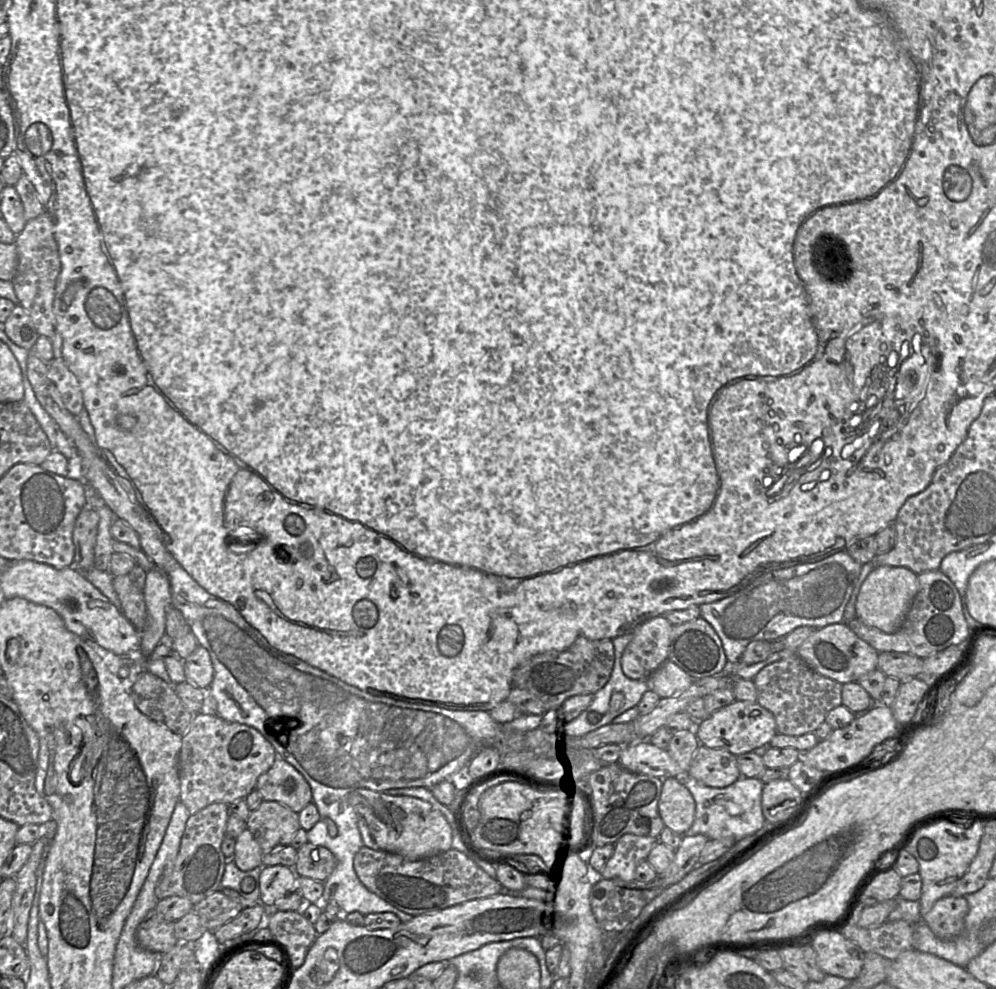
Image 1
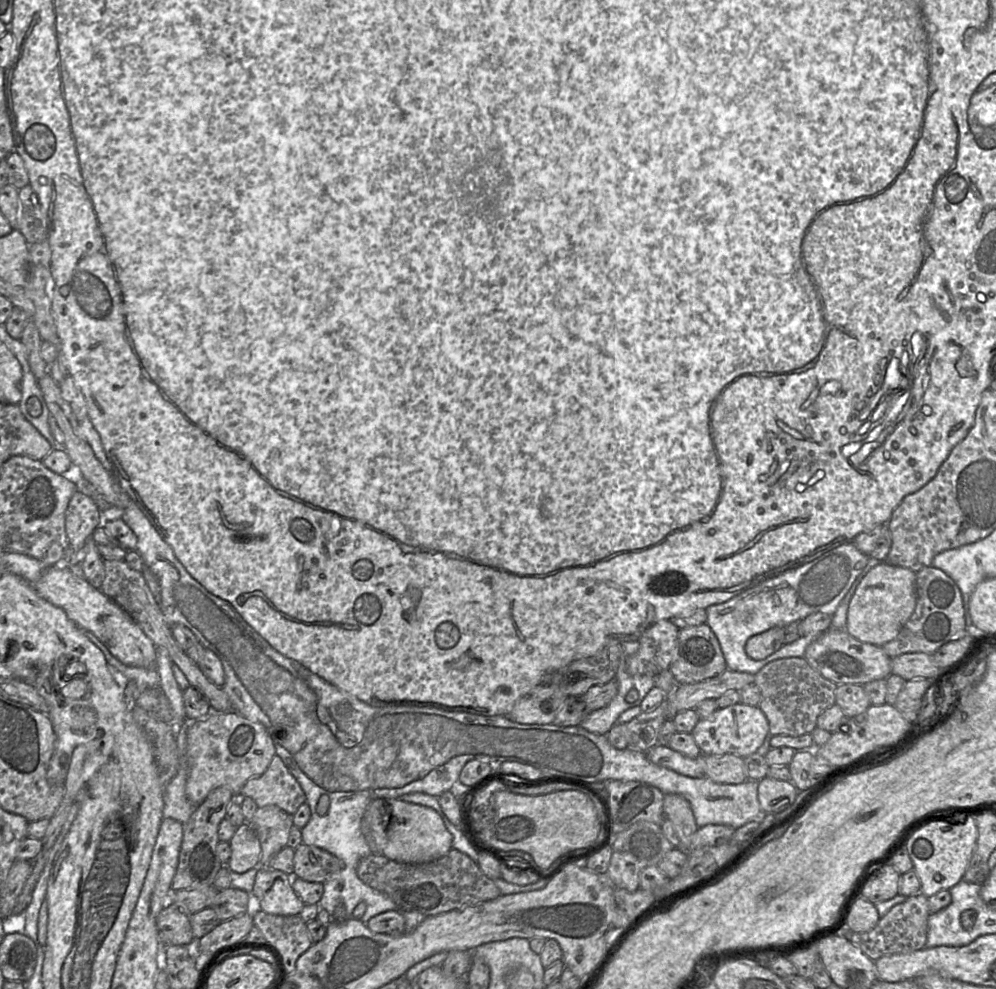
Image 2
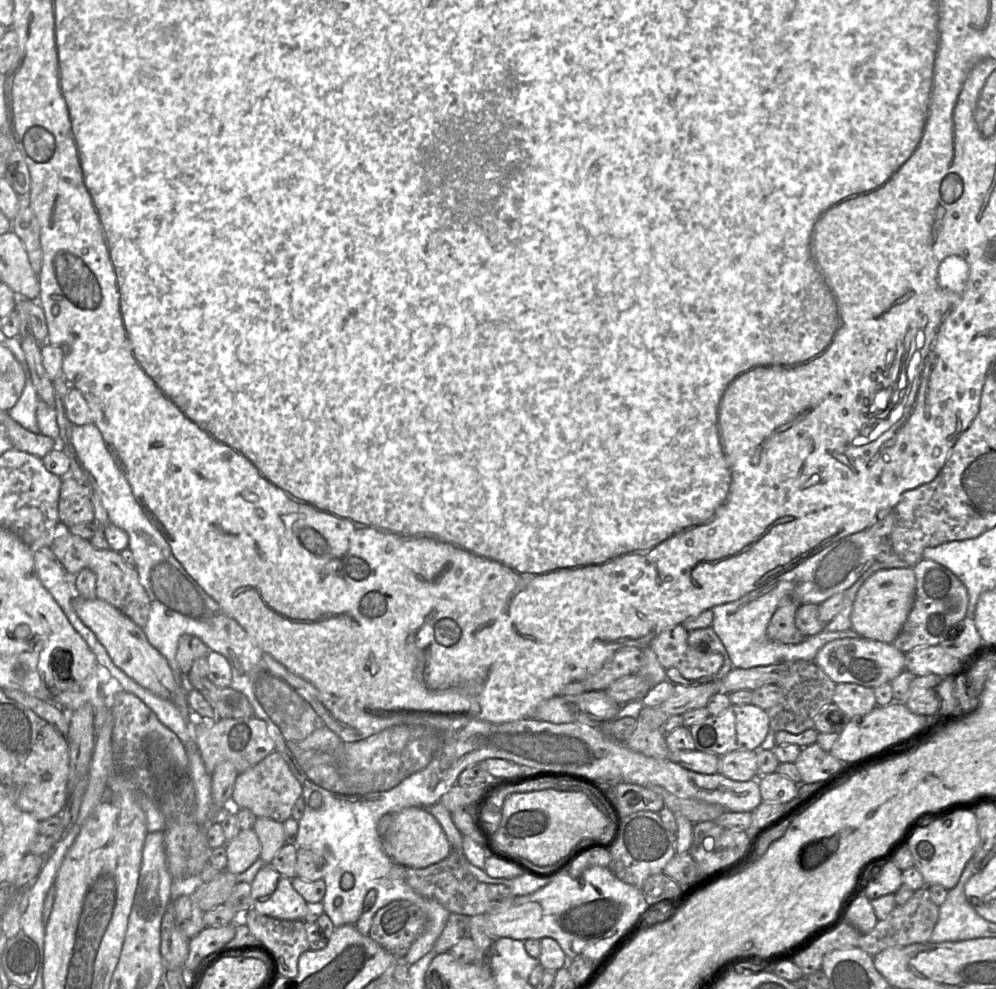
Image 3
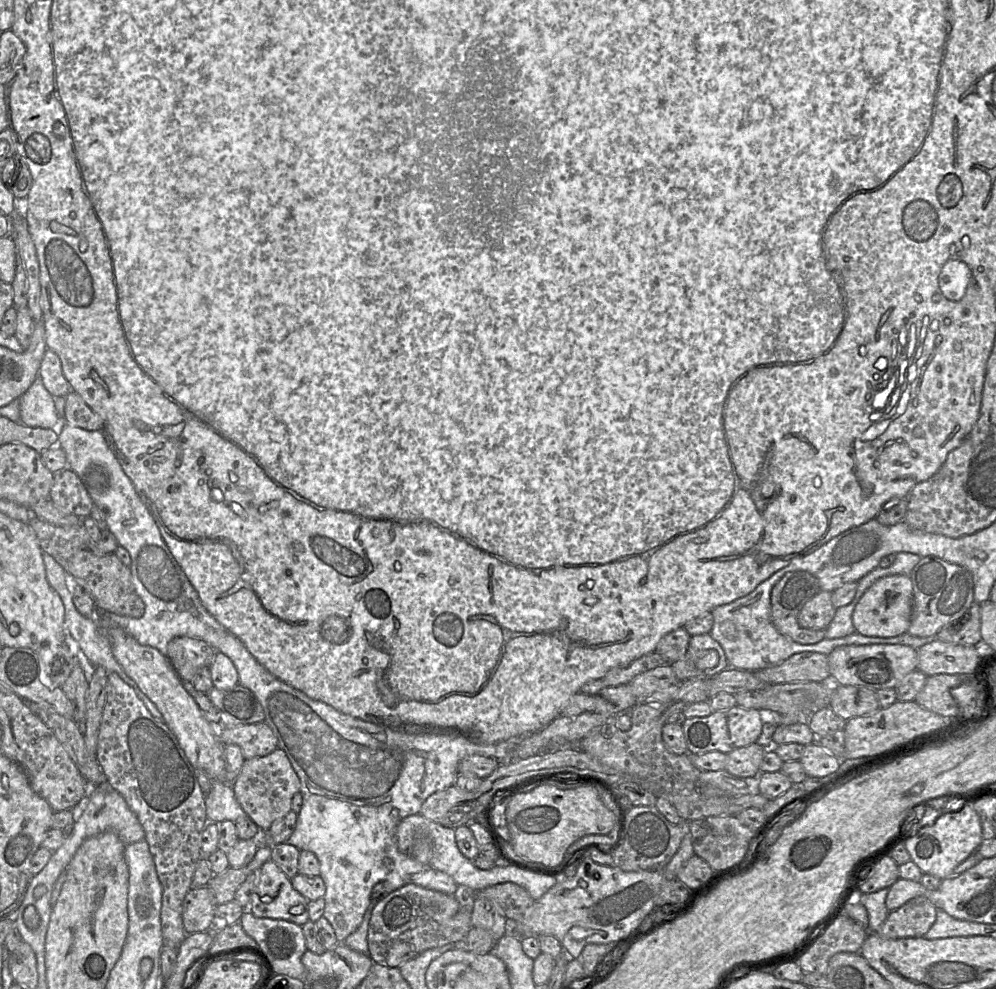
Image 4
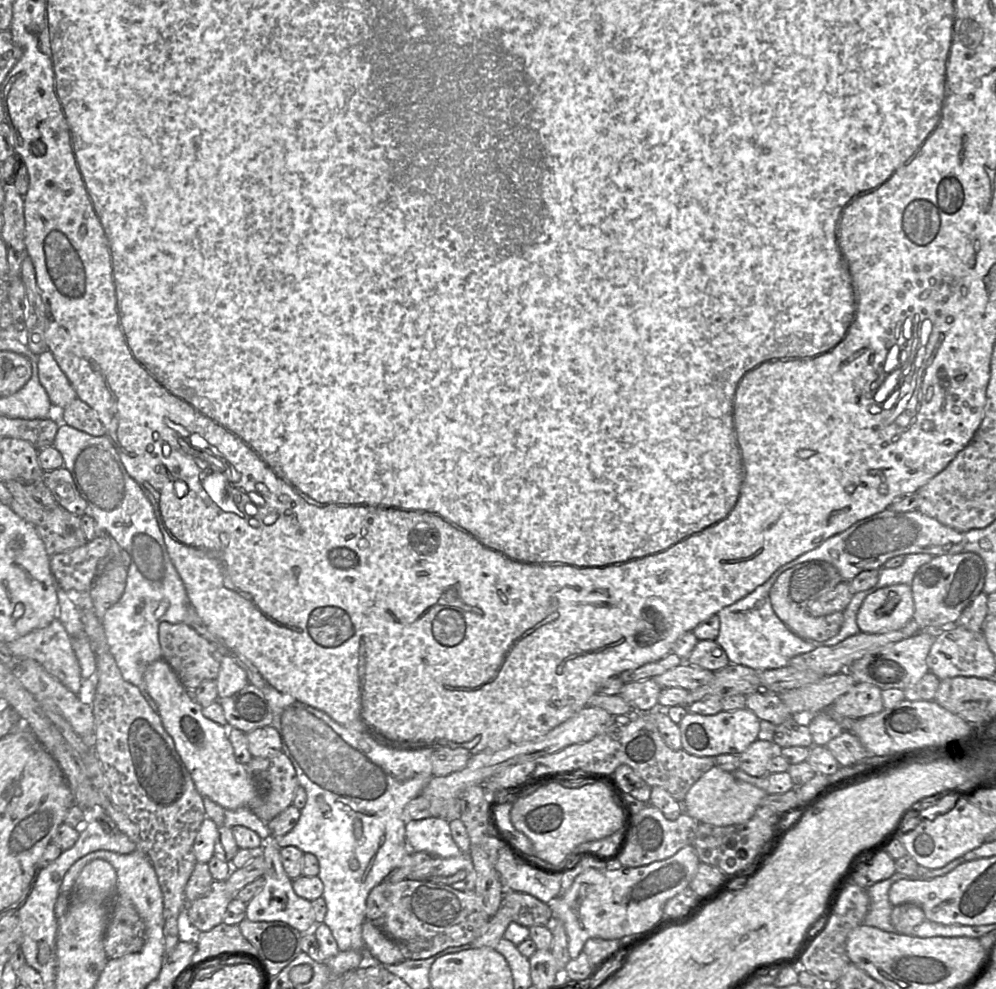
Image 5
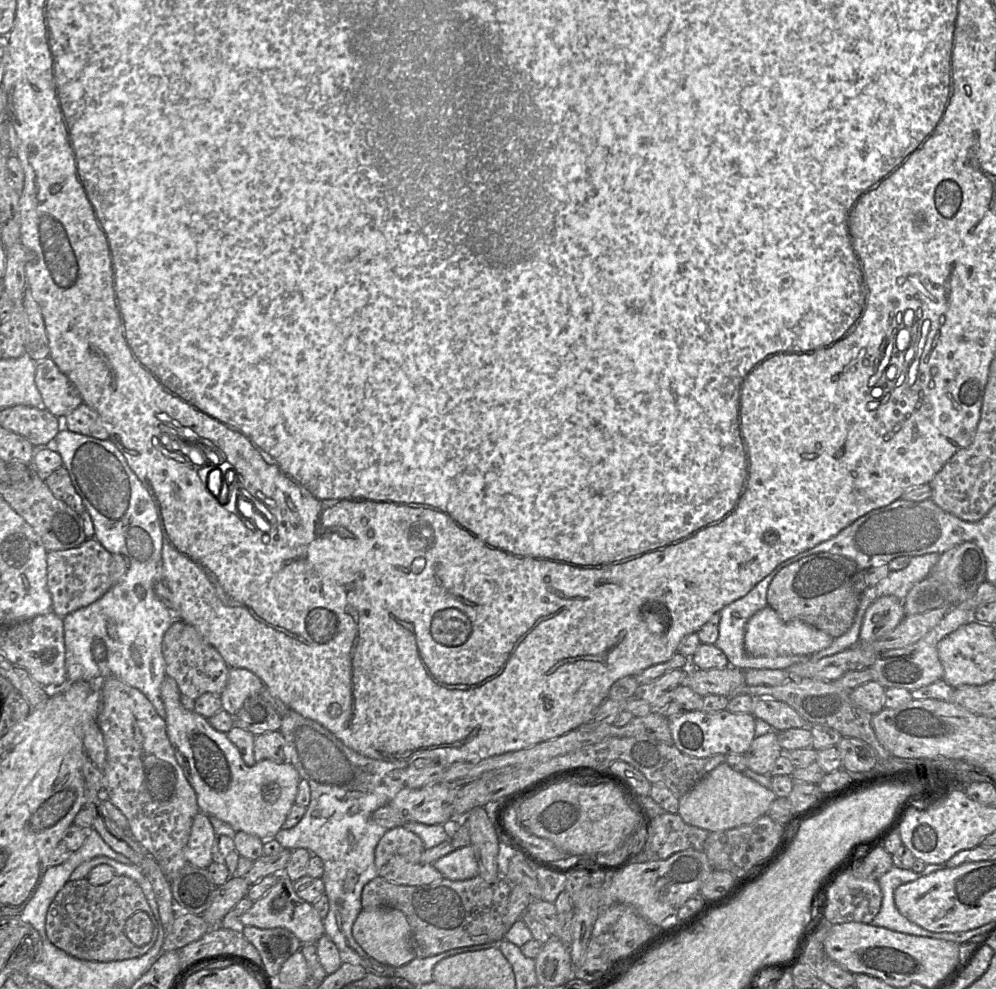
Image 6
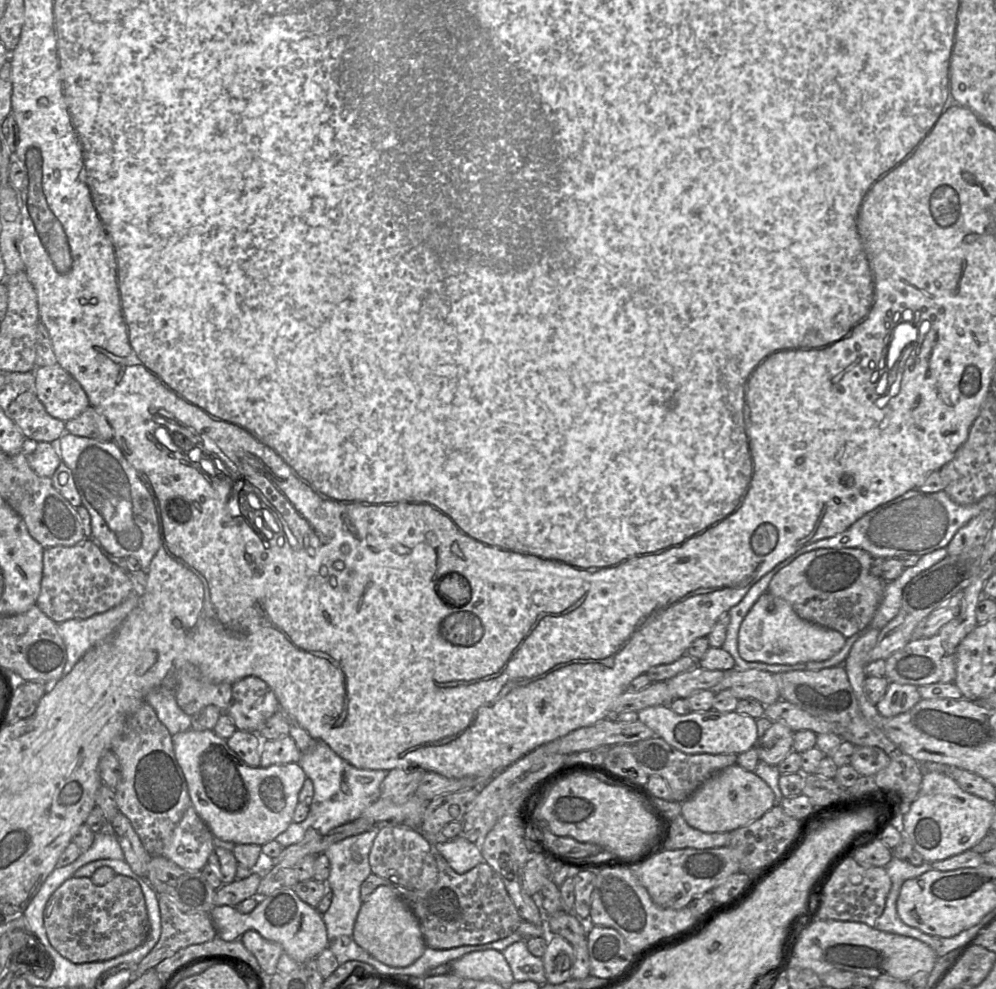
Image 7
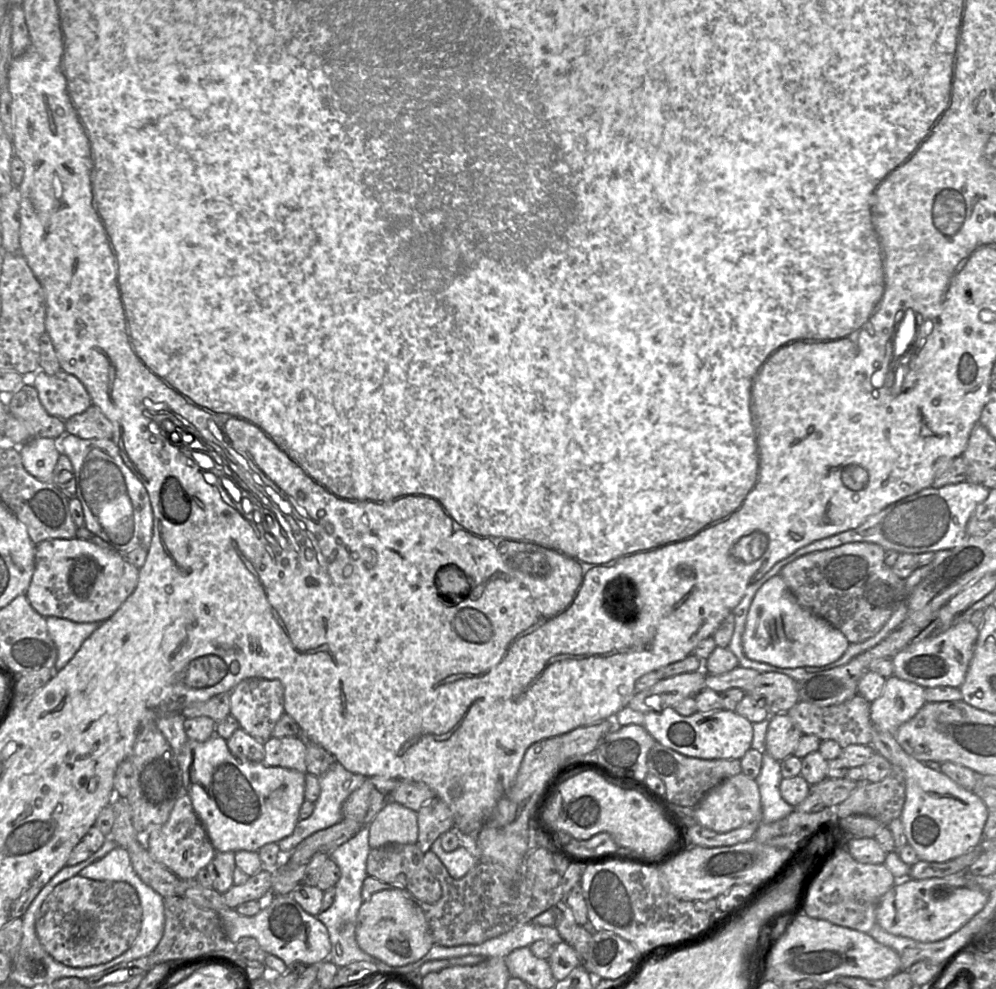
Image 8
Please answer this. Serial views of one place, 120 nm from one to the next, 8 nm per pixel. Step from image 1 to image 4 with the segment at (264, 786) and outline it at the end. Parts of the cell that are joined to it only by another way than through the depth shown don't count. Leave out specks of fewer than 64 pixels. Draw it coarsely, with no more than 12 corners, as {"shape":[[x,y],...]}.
{"shape":[[285,752],[245,759],[232,788],[267,832],[300,780]]}

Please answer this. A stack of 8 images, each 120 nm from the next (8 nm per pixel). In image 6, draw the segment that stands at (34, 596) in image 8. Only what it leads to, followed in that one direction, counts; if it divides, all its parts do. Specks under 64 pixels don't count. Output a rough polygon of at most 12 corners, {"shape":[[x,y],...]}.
{"shape":[[95,538],[47,553],[60,617],[110,588],[112,554]]}

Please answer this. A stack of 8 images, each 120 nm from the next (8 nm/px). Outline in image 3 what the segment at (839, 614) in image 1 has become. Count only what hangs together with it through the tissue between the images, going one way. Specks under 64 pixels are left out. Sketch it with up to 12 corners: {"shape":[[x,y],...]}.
{"shape":[[863,530],[740,599],[712,608],[712,629],[733,668],[812,662],[824,629],[798,644],[767,637],[785,597],[821,604],[876,561]]}

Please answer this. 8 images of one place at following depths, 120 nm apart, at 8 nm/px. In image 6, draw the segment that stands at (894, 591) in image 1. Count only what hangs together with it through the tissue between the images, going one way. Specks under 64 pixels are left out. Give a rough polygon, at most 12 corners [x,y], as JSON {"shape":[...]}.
{"shape":[[881,596],[866,610],[859,643],[892,631],[905,617],[903,601]]}

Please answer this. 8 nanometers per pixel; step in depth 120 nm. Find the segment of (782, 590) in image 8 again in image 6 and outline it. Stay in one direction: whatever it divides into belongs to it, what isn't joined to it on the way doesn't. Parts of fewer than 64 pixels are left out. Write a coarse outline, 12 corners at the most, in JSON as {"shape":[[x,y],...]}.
{"shape":[[770,606],[747,622],[752,657],[811,655],[835,638]]}

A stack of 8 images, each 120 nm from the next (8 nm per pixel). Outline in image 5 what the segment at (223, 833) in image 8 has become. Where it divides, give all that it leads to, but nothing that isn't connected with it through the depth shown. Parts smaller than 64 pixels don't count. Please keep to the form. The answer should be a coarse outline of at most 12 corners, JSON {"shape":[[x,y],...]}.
{"shape":[[164,659],[144,681],[200,795],[262,804],[228,727],[203,715]]}

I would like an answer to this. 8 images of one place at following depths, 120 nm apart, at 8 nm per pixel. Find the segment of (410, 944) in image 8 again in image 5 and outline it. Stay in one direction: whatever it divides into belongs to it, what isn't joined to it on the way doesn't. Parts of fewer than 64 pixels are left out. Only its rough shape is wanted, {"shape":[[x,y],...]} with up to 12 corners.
{"shape":[[367,919],[366,948],[382,964],[405,960],[399,947]]}

